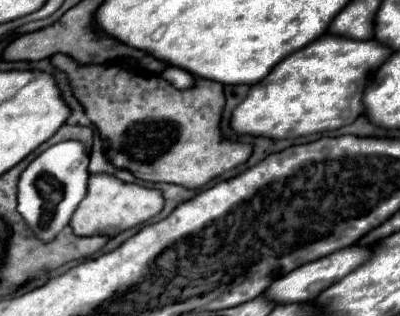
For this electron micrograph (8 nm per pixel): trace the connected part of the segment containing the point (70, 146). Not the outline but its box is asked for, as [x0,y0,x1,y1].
[17,141,89,243]

